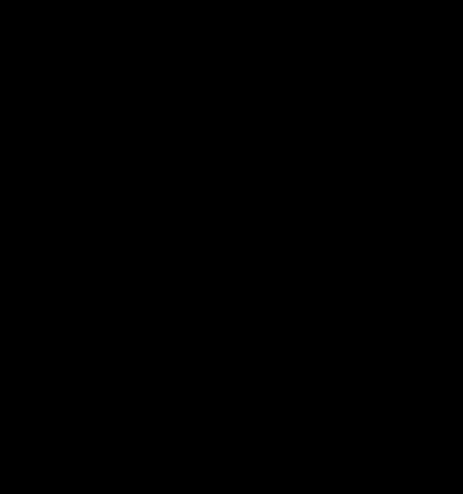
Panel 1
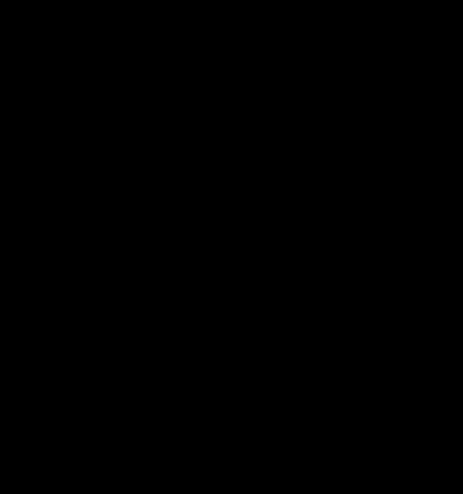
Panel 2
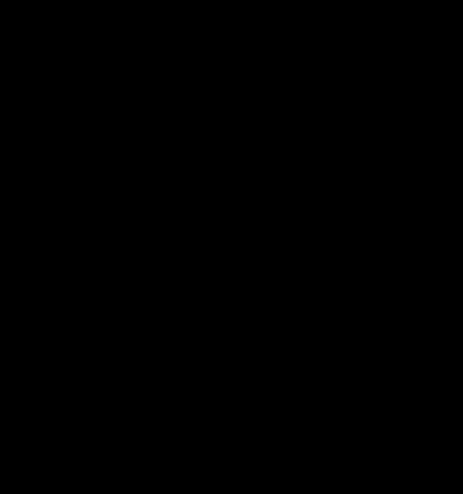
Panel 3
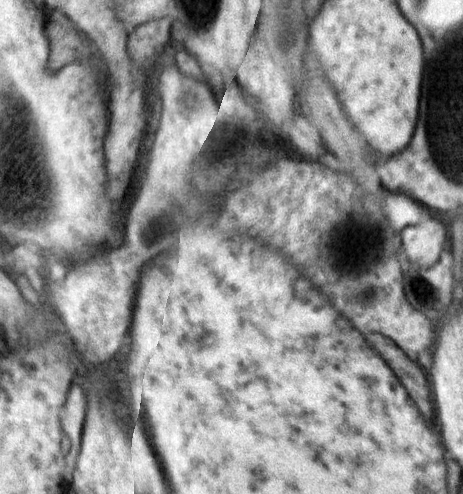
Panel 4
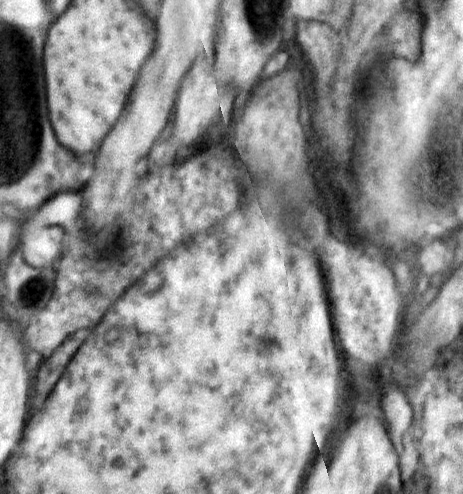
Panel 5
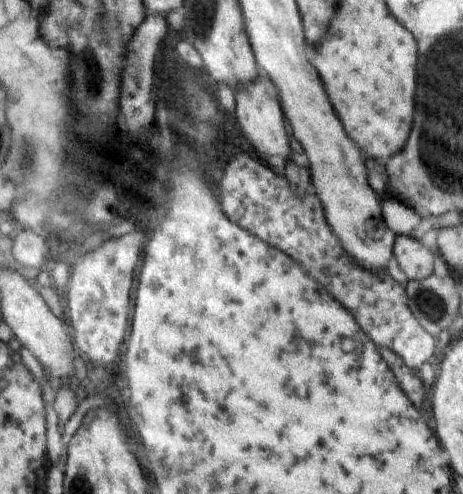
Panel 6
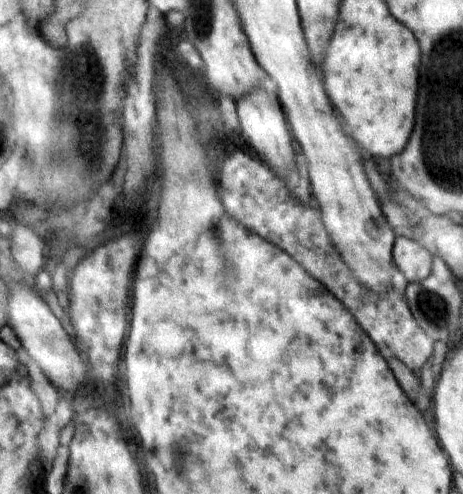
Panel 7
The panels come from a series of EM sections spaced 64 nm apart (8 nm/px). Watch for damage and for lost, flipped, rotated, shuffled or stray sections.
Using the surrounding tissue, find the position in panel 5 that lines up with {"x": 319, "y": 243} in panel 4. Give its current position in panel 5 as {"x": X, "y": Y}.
{"x": 145, "y": 241}

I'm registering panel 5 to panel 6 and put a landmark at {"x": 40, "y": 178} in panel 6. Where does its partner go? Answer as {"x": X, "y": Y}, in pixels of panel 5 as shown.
{"x": 425, "y": 187}

